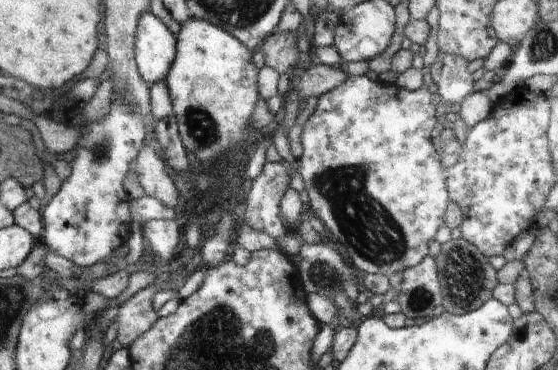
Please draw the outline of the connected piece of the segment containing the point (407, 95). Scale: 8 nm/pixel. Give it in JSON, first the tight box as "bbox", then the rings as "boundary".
{"bbox":[235,75,449,277],"boundary":[[[347,75],[341,84],[318,99],[313,115],[307,119],[301,132],[301,181],[294,175],[296,161],[292,164],[266,162],[261,174],[252,181],[245,205],[237,208],[239,219],[235,233],[243,225],[265,233],[273,240],[286,235],[287,227],[279,205],[289,185],[295,184],[306,192],[310,199],[307,208],[324,224],[332,239],[340,247],[343,245],[357,271],[386,277],[421,264],[429,253],[429,243],[435,239],[435,233],[443,223],[449,203],[448,189],[443,183],[443,165],[431,143],[437,115],[429,89],[422,86],[417,90],[405,90],[396,84],[371,81],[366,76]]]}

